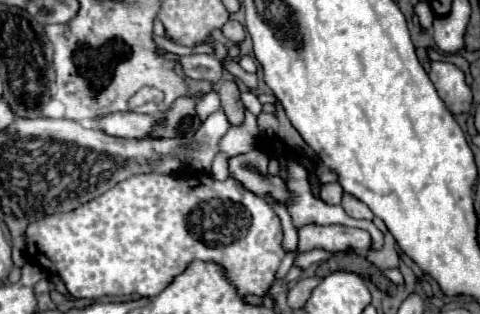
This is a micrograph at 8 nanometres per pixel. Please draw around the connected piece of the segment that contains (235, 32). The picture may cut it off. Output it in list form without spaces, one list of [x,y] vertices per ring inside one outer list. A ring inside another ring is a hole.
[[[228,21],[224,27],[222,27],[222,33],[226,35],[226,39],[230,39],[232,43],[242,43],[244,41],[244,37],[246,37],[246,29],[238,23],[238,21]]]

